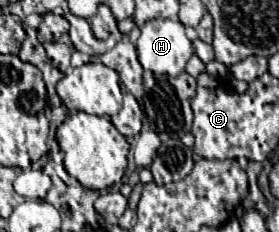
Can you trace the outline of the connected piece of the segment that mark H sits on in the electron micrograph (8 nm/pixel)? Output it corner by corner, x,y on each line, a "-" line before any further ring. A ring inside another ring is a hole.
154,19
146,23
136,49
144,69
172,77
184,71
188,59
194,53
192,41
184,33
184,25
170,19

